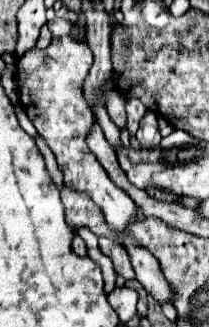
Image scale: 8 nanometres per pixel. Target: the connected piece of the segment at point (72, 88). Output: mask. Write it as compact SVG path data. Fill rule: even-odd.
M73 36L53 38L53 42L45 50L33 48L17 60L19 102L25 108L27 116L31 118L33 126L37 128L39 136L47 142L47 146L55 154L57 166L63 172L65 188L87 194L101 208L107 226L123 240L123 246L135 270L135 278L157 302L171 302L171 286L167 284L161 272L159 260L147 248L135 244L129 238L129 234L125 234L125 230L129 230L129 226L137 220L135 202L109 180L107 172L85 144L87 132L93 124L93 112L83 96L83 82L89 76L91 66L93 66L93 52L89 50L87 42L79 42Z

